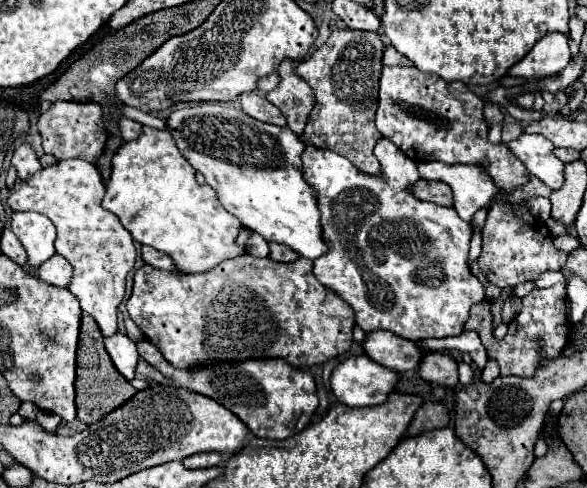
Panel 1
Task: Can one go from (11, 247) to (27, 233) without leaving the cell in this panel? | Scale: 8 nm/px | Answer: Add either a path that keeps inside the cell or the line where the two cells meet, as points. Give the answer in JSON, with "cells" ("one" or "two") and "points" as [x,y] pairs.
{"cells":"two","points":[[10,228],[27,251],[28,263],[38,268]]}

